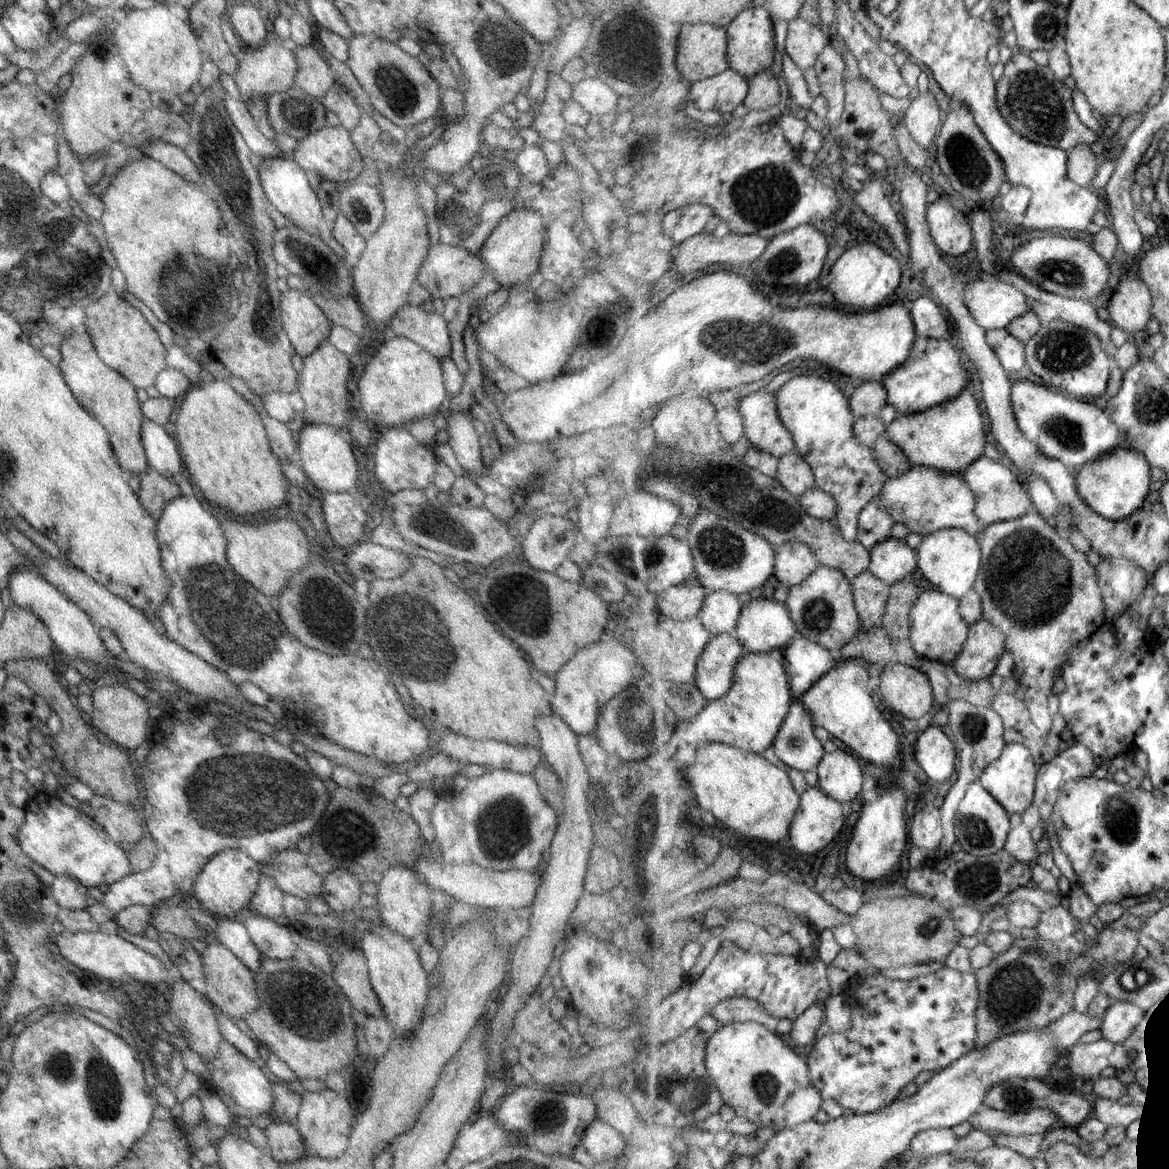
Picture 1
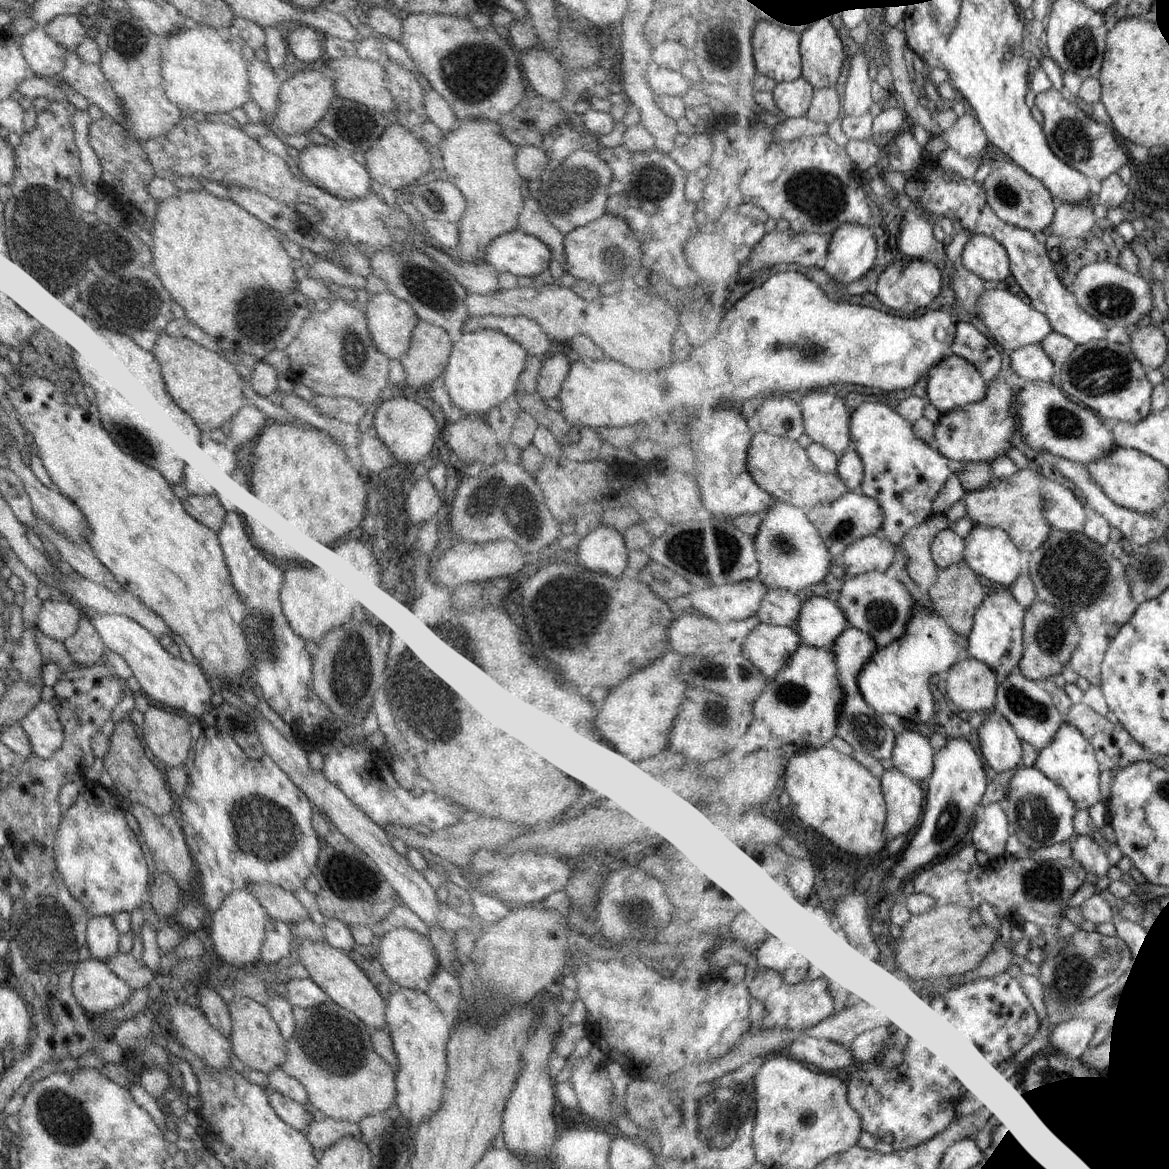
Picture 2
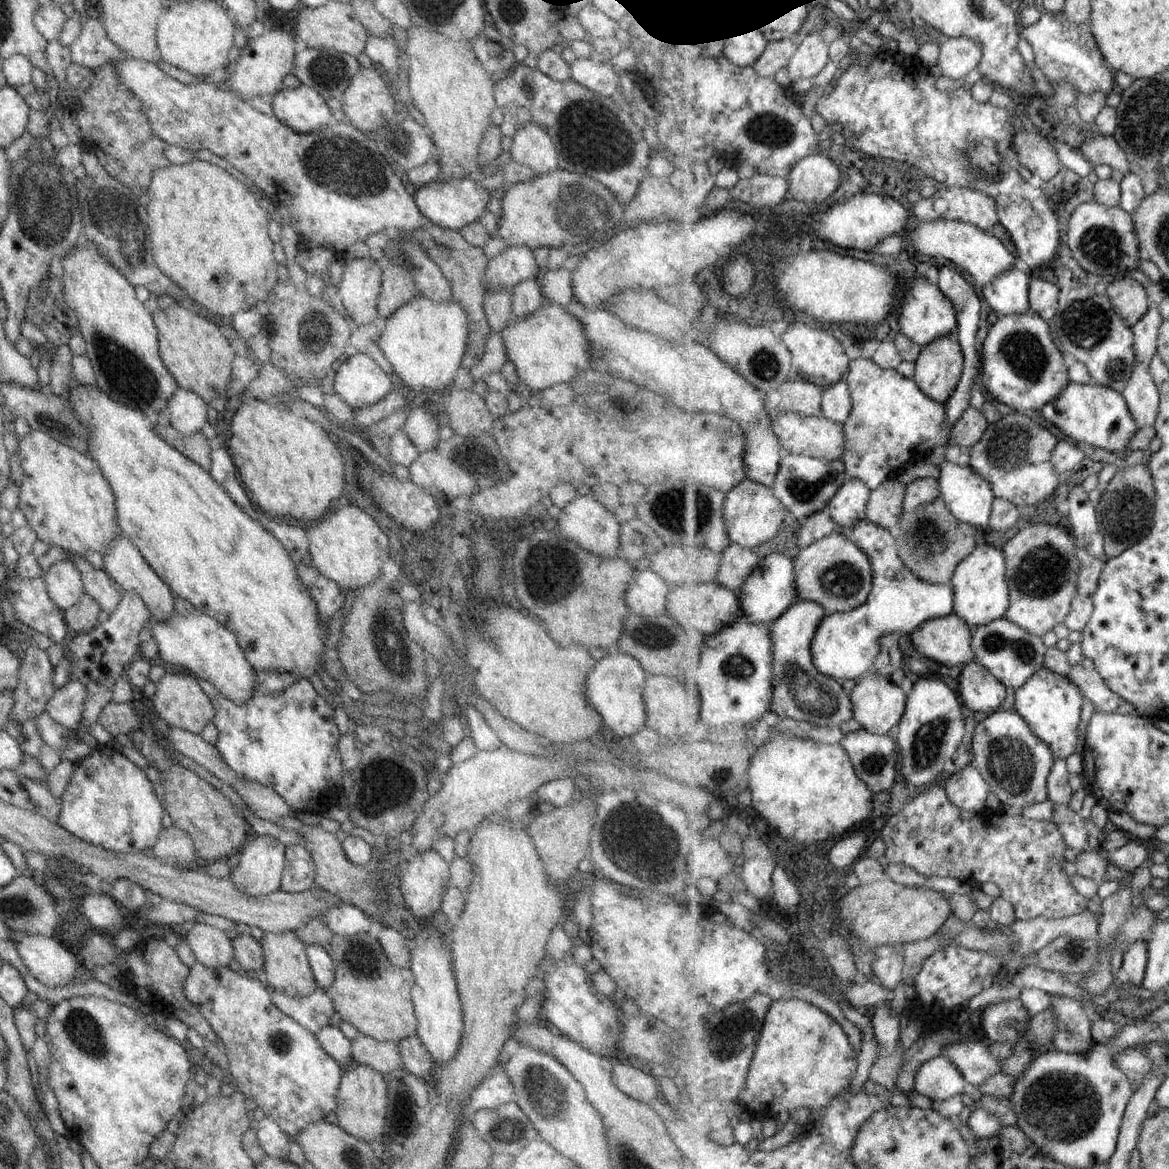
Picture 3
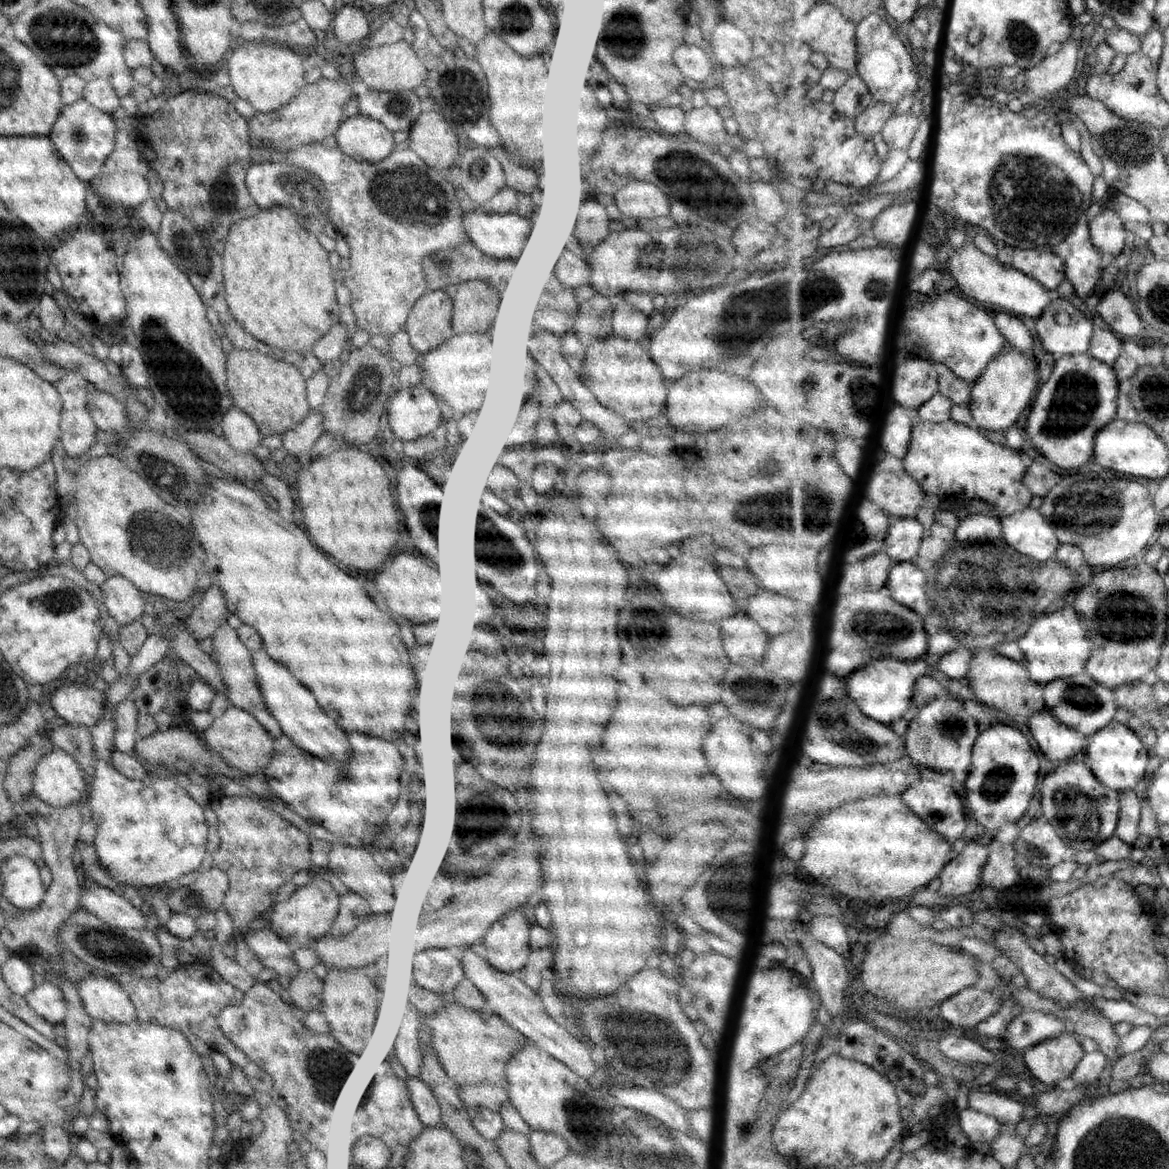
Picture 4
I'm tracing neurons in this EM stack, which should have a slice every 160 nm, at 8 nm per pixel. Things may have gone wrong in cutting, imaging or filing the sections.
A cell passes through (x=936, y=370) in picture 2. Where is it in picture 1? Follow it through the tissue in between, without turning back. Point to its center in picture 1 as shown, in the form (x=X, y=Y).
(x=934, y=376)

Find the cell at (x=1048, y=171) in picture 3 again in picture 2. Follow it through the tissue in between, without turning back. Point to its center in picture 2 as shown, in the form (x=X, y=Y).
(x=1014, y=196)

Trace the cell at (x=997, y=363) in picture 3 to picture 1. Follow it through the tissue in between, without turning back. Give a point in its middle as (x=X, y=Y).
(x=1072, y=430)

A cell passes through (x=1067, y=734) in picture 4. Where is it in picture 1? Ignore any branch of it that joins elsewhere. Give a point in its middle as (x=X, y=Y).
(x=936, y=754)

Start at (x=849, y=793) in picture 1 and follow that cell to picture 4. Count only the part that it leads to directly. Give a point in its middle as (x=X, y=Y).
(x=941, y=739)

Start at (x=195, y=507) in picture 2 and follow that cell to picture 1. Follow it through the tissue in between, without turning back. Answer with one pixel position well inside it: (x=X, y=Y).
(x=155, y=491)

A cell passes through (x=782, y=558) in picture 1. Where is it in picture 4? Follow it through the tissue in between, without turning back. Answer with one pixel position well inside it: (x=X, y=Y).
(x=903, y=545)

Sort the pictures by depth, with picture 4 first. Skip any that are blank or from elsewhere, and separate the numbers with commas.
4, 3, 2, 1

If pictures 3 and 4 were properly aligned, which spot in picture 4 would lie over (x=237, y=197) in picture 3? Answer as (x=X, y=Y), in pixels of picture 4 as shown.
(x=303, y=228)

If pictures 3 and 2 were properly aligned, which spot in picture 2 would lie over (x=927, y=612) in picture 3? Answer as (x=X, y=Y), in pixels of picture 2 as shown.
(x=950, y=654)

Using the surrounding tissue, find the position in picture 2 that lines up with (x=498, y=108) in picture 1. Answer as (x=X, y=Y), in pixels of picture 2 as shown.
(x=588, y=103)

